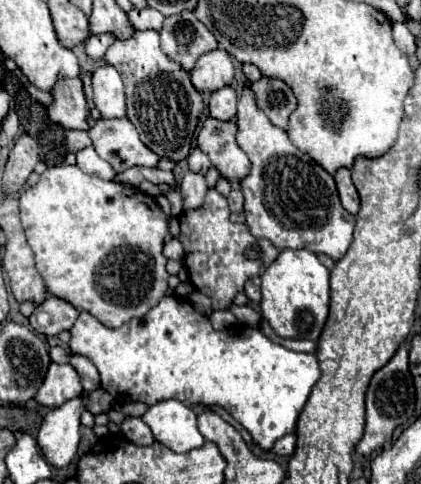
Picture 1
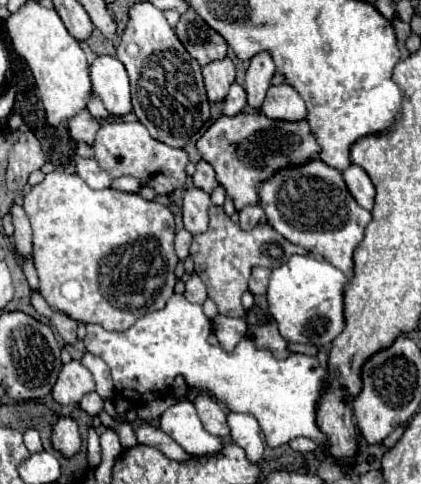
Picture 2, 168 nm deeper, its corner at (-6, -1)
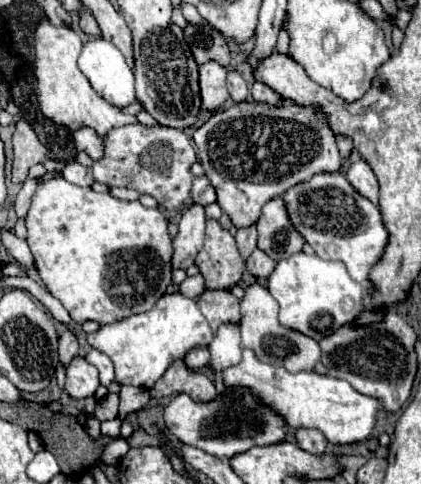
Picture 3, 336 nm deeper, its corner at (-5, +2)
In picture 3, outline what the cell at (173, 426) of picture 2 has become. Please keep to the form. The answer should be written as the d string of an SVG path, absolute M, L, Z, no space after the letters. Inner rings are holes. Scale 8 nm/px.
M227 389L213 403L195 403L189 395L175 395L165 407L165 427L181 443L197 447L219 459L229 459L253 445L273 445L285 437L285 421L267 405L253 399L247 389Z

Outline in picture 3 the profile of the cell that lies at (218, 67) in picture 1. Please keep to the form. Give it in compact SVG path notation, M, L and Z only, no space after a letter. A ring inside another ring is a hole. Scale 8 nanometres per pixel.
M209 61L199 67L203 109L217 111L225 103L225 99L229 97L225 77L227 77L227 69L223 65L219 65L217 61Z

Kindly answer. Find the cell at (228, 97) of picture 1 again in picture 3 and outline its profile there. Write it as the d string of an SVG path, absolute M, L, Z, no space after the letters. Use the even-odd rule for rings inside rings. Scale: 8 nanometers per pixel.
M229 71L229 75L227 75L227 89L229 89L229 95L231 95L231 99L235 103L245 101L245 97L249 95L247 83L243 81L243 77L237 71Z

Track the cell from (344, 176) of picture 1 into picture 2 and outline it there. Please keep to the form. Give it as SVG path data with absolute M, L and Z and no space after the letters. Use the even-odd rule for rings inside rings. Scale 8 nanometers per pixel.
M350 164L344 172L342 172L344 180L346 180L346 186L350 190L350 194L356 198L356 202L366 208L366 210L372 210L374 206L374 196L376 196L376 190L374 190L374 184L370 180L370 176L356 164Z

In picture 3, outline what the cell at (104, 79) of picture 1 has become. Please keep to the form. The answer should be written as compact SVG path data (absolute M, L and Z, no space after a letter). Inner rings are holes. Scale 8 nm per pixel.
M105 39L85 43L79 57L79 69L107 103L119 109L135 103L133 71L113 43Z

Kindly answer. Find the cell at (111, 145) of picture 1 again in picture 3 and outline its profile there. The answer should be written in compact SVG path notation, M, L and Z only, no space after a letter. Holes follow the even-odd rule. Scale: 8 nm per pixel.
M123 125L115 127L105 135L105 155L93 161L93 177L109 187L131 187L139 193L149 193L165 209L177 209L185 203L191 193L193 173L189 171L195 163L195 149L191 147L183 131L173 131L161 125Z

